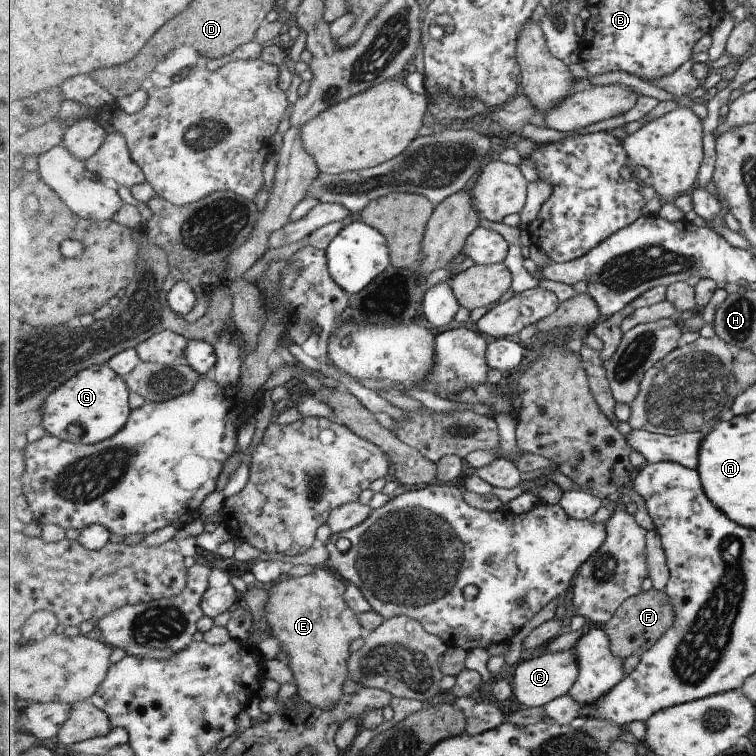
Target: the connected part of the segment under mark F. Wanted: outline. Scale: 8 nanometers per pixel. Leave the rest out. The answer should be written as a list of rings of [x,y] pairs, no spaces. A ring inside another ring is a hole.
[[[652,588],[631,597],[623,604],[615,616],[605,624],[603,630],[610,638],[610,644],[615,656],[629,658],[642,656],[674,625],[676,608],[671,597],[659,589]]]

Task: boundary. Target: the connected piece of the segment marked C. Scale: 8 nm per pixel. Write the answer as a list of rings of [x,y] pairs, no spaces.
[[[574,648],[556,653],[548,653],[522,658],[517,663],[511,689],[516,700],[523,706],[544,707],[556,698],[562,697],[570,692],[578,679],[580,666]]]

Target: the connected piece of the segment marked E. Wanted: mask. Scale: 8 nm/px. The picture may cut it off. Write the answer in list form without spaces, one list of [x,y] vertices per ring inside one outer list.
[[[327,566],[315,567],[313,573],[291,577],[286,575],[281,580],[267,586],[268,598],[259,611],[265,611],[267,628],[278,640],[281,651],[288,657],[288,665],[296,680],[297,692],[316,707],[330,709],[344,695],[343,684],[349,678],[351,644],[363,636],[363,625],[358,615],[346,601],[348,583]]]

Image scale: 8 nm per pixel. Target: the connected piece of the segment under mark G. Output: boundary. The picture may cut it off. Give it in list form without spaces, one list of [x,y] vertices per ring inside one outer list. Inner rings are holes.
[[[108,364],[90,366],[88,369],[77,373],[73,378],[67,380],[59,388],[56,388],[42,404],[38,413],[32,419],[38,420],[47,433],[57,438],[74,443],[91,444],[101,442],[103,439],[111,438],[127,424],[130,417],[129,389],[118,372]]]

